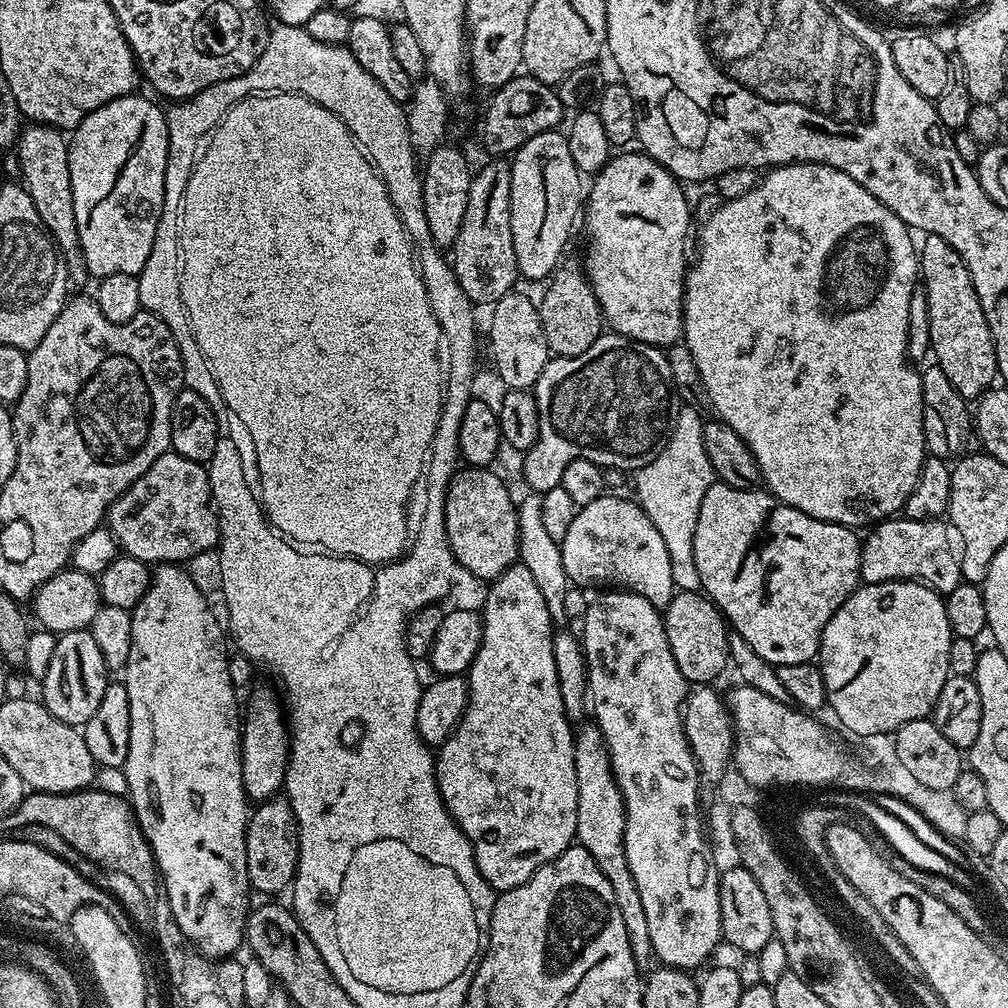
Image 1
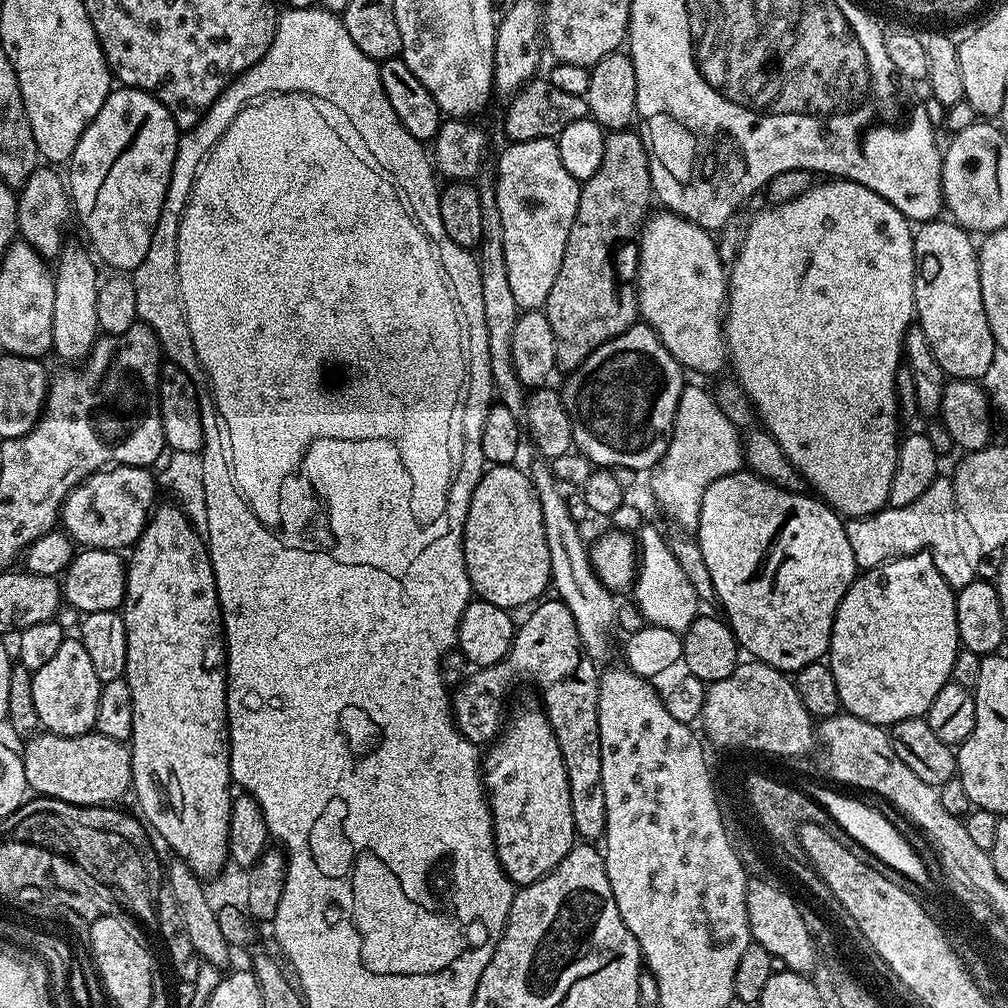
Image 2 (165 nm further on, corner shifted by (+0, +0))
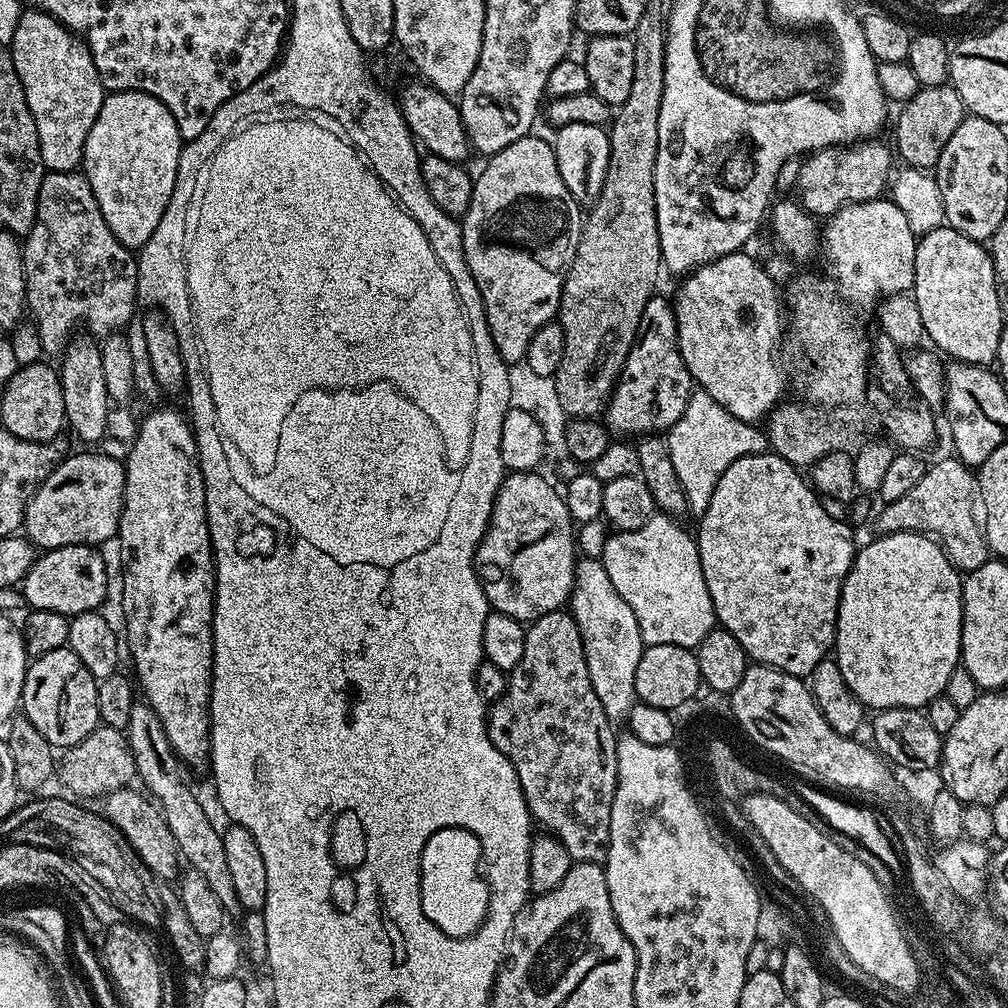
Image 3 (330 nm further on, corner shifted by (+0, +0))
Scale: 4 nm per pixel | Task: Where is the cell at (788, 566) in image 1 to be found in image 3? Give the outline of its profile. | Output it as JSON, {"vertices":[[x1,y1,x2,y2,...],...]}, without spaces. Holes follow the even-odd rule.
{"vertices":[[759,452,753,456,738,458,718,478,718,486,714,486,714,494,710,494,709,505,704,512,699,513,700,529,694,532,698,554,701,558,702,574,705,575,706,587,710,598,713,600,713,610,719,627,726,629,744,647,744,653,757,664,767,664,770,668,776,668,779,672,785,672,791,676,801,678,811,677,814,666,822,662,833,651,836,638,836,619,838,618,838,606,840,595,844,589,844,580,848,577,848,571,852,568,852,562,856,559,857,545,852,545,852,532,847,528,844,520,835,520,826,514,821,504,821,497,807,479,802,477,801,469,795,468,790,462,786,462,775,452]]}

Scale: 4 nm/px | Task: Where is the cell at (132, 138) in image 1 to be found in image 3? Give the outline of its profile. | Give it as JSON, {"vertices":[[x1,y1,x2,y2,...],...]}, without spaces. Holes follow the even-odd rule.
{"vertices":[[113,92,105,95,102,110,98,110,98,118,94,126,90,126,90,134,84,143,82,171,90,182,90,190,94,190,102,218,106,218,106,226,110,226,114,238,118,238,122,246,133,250,143,248,150,234,154,234,158,222,162,222,170,194,174,194,181,147,176,119,161,100,145,92]]}

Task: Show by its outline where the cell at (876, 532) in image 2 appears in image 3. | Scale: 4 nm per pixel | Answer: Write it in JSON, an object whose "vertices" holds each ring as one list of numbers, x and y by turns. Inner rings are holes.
{"vertices":[[958,459,940,460,937,464,929,463,924,469,918,486,913,486,907,494,902,494,898,502,884,504,884,513,880,516,881,533,889,532,922,532,937,541,950,562,961,573,967,574,978,570,990,558,986,542,986,506,982,502,982,490,977,473]]}

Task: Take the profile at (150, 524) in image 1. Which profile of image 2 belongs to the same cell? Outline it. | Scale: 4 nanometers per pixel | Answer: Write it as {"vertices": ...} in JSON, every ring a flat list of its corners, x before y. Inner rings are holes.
{"vertices":[[125,464,93,472,64,499,64,507,60,509,63,531,81,549,131,549,157,503,156,484,150,473,148,468,131,468]]}

